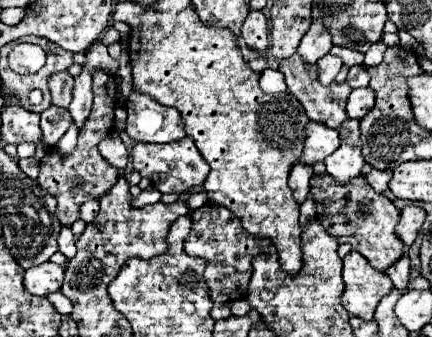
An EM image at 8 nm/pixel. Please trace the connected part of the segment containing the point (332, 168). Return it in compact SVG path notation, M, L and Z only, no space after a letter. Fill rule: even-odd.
M346 118L346 122L338 132L340 132L340 146L336 152L326 156L324 164L326 164L326 172L334 180L346 184L354 176L358 176L362 172L362 166L366 164L362 158L360 120Z

